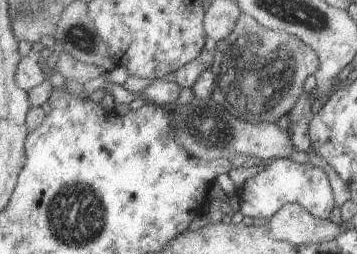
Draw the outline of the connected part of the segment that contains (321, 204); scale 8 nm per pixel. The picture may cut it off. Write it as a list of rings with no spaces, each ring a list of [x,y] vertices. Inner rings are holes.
[[[278,158],[268,162],[268,165],[244,182],[243,194],[240,196],[240,212],[243,216],[268,220],[283,204],[297,203],[311,212],[315,218],[329,219],[335,207],[335,200],[322,163],[301,164],[290,158]]]

